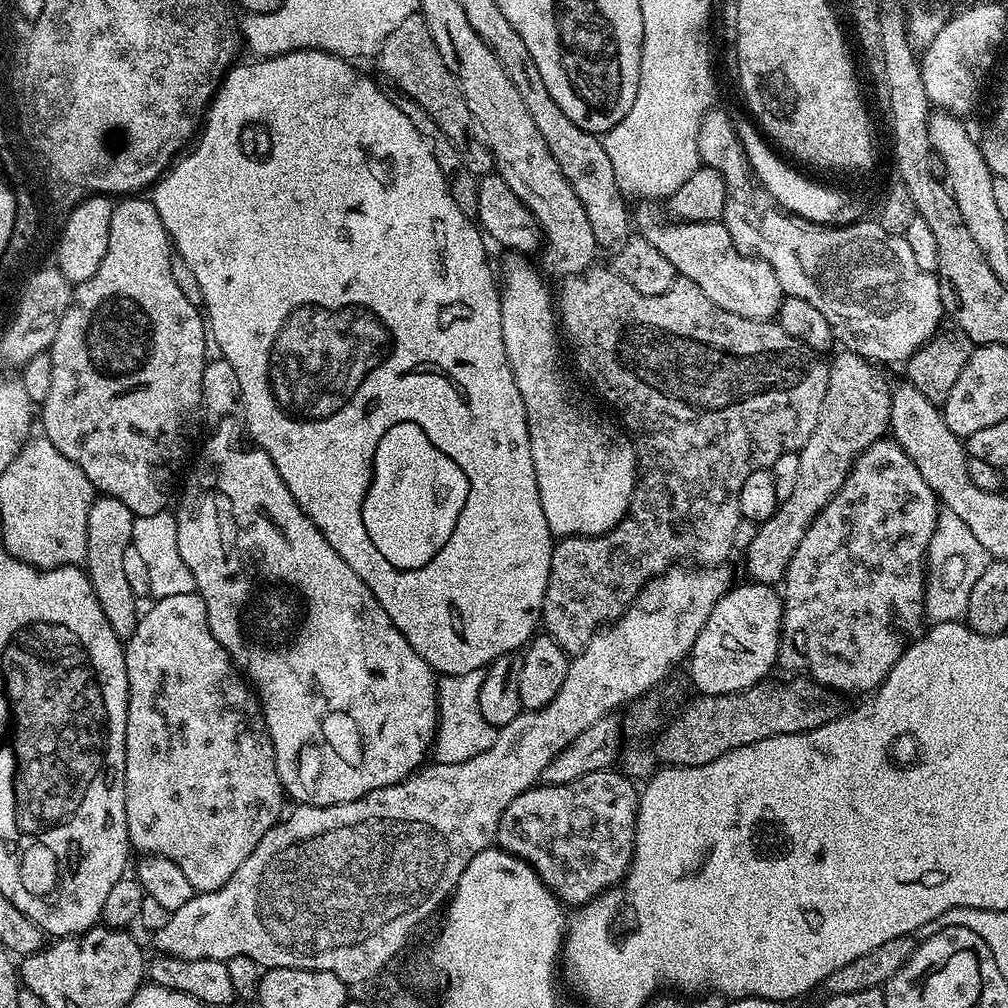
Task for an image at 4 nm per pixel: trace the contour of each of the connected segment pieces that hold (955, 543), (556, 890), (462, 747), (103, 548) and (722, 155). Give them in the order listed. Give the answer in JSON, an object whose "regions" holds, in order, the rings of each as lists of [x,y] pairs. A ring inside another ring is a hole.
{"regions":[[[[946,507],[939,509],[936,518],[936,533],[930,538],[926,557],[926,575],[924,578],[924,614],[932,624],[963,621],[968,615],[970,590],[974,582],[982,578],[990,562],[988,551],[979,544],[978,538],[970,534],[966,522]]],[[[607,768],[582,774],[582,778],[574,778],[574,782],[565,784],[537,783],[518,794],[518,798],[514,798],[514,802],[502,810],[495,843],[503,852],[509,852],[511,856],[527,862],[561,905],[588,904],[609,888],[617,887],[632,864],[636,811],[640,797],[638,788],[631,783],[635,784],[623,771]]],[[[481,669],[470,670],[470,674],[440,676],[436,682],[436,735],[430,749],[437,764],[457,764],[466,762],[486,750],[496,740],[497,729],[482,718],[478,706],[478,694],[482,694],[484,672]]],[[[100,494],[95,497],[86,518],[86,558],[83,567],[88,573],[88,581],[98,598],[98,606],[102,606],[102,614],[106,614],[106,622],[110,622],[110,630],[121,642],[127,642],[136,629],[138,597],[130,585],[124,572],[122,558],[126,550],[134,544],[134,517],[132,511],[118,498]]],[[[709,111],[698,134],[701,161],[718,170],[726,182],[728,197],[724,207],[724,229],[730,234],[732,245],[743,256],[759,256],[774,270],[785,296],[806,298],[830,322],[832,335],[849,352],[857,352],[866,360],[907,361],[941,327],[946,313],[940,301],[940,282],[933,273],[921,270],[903,235],[886,233],[879,222],[861,219],[839,226],[821,226],[806,218],[784,211],[761,188],[743,152],[733,117],[724,112]]]]}

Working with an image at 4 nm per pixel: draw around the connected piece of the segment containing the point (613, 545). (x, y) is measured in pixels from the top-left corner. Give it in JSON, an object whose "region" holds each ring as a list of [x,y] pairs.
{"region":[[[593,266],[586,269],[584,272],[578,273],[576,276],[567,277],[563,281],[564,284],[560,288],[560,296],[558,292],[558,324],[562,329],[563,335],[566,337],[566,344],[572,347],[572,356],[576,359],[578,367],[584,371],[584,376],[590,383],[596,387],[596,392],[608,404],[613,404],[616,407],[616,412],[619,423],[630,433],[631,439],[636,445],[638,453],[638,479],[636,481],[636,492],[632,496],[632,505],[628,508],[628,515],[621,520],[617,528],[612,529],[611,532],[603,536],[566,536],[555,541],[552,549],[552,557],[550,558],[550,574],[548,575],[548,585],[546,586],[546,594],[544,595],[544,607],[542,609],[542,624],[547,635],[552,637],[552,640],[558,646],[564,648],[564,651],[569,654],[578,654],[590,642],[590,638],[595,632],[609,624],[614,620],[619,620],[625,612],[628,611],[629,606],[636,601],[636,595],[644,589],[644,585],[649,580],[662,575],[667,572],[669,568],[679,565],[681,562],[695,562],[700,566],[720,566],[725,563],[724,559],[734,552],[732,543],[734,542],[734,530],[738,530],[738,522],[741,520],[741,514],[738,510],[738,494],[742,491],[742,482],[746,482],[746,478],[750,478],[750,474],[754,474],[754,470],[762,470],[763,468],[771,469],[774,462],[778,462],[778,458],[782,458],[782,454],[787,452],[799,452],[800,448],[810,438],[810,434],[814,434],[814,426],[818,426],[818,414],[822,410],[822,402],[826,398],[826,386],[828,385],[828,365],[827,359],[821,358],[817,353],[813,352],[811,348],[801,344],[799,340],[795,340],[790,334],[786,334],[786,330],[780,328],[779,323],[772,320],[751,320],[750,318],[742,318],[738,314],[730,314],[730,310],[722,310],[722,306],[714,306],[714,302],[710,302],[710,298],[706,298],[706,294],[702,294],[702,290],[694,282],[678,278],[670,286],[670,290],[666,290],[657,296],[647,296],[646,294],[638,294],[638,290],[634,290],[634,286],[630,286],[630,282],[626,282],[614,271],[611,267],[599,268]]]}

